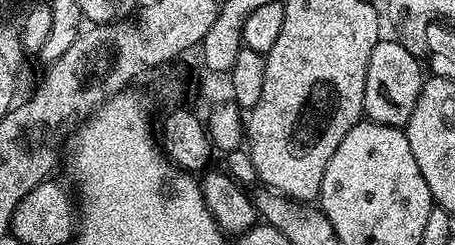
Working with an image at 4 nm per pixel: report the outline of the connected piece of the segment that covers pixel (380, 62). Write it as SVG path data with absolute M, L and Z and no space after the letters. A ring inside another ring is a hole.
M382 39L377 42L375 51L371 51L371 59L367 63L367 79L365 80L364 116L376 125L395 125L403 127L411 119L411 111L415 111L415 103L421 94L423 76L418 58L400 40Z

